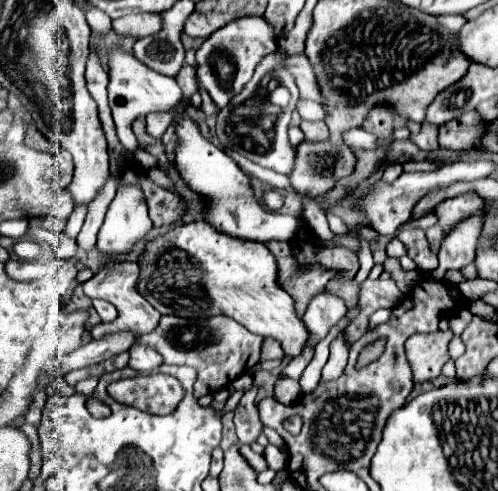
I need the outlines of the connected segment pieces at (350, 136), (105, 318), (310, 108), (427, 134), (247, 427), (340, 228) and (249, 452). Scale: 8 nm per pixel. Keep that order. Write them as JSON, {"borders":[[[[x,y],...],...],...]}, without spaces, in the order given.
{"borders":[[[[356,128],[352,132],[346,132],[344,140],[352,148],[362,148],[362,150],[376,150],[376,148],[380,148],[378,138],[372,132],[364,130],[364,128]]],[[[92,300],[92,306],[96,308],[96,312],[100,314],[102,322],[110,322],[116,318],[116,308],[110,304],[110,302],[104,302],[104,300]]],[[[300,98],[298,104],[296,104],[296,110],[298,110],[298,114],[300,114],[302,120],[322,120],[324,118],[322,106],[318,102],[304,102]]],[[[423,122],[420,132],[417,135],[410,135],[409,139],[421,150],[434,151],[439,147],[437,143],[438,128],[438,126]]],[[[254,382],[248,392],[244,392],[240,404],[234,410],[234,424],[240,444],[252,444],[256,436],[262,432],[262,422],[258,418],[258,410],[254,408],[254,398],[260,386]]],[[[326,213],[326,217],[328,219],[330,229],[334,234],[348,234],[348,232],[354,232],[342,221],[340,217],[331,213]]],[[[241,445],[239,447],[240,453],[249,463],[249,465],[257,472],[260,473],[267,469],[267,464],[261,454],[254,452],[249,445]]]]}

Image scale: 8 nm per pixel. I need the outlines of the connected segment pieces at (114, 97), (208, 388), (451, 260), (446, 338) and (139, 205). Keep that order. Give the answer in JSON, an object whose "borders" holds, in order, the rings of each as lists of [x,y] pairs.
{"borders":[[[[122,50],[110,52],[110,90],[108,90],[108,96],[110,96],[110,108],[112,108],[112,116],[116,122],[120,143],[132,152],[138,149],[139,144],[133,131],[130,130],[130,124],[138,116],[146,116],[150,112],[172,112],[184,100],[184,94],[174,78],[168,78],[164,74],[150,70],[148,66],[144,66],[142,62],[132,58],[132,54],[126,54]]],[[[220,314],[206,320],[188,320],[176,316],[162,316],[156,330],[144,334],[138,342],[154,346],[166,364],[192,366],[198,370],[198,380],[194,384],[196,398],[204,394],[218,392],[228,386],[242,372],[250,370],[260,362],[262,338],[240,326],[236,320]]],[[[468,218],[464,222],[460,222],[442,242],[440,252],[438,252],[438,268],[434,272],[430,272],[430,276],[426,280],[436,280],[442,282],[448,270],[454,268],[462,268],[466,266],[466,260],[474,260],[472,250],[476,248],[476,240],[482,232],[482,218]]],[[[438,330],[436,334],[414,334],[406,341],[406,357],[414,382],[426,382],[440,376],[442,366],[448,362],[450,340],[450,330]]],[[[118,186],[116,196],[106,212],[106,220],[98,232],[98,248],[112,258],[114,254],[126,254],[138,240],[146,236],[146,232],[152,228],[152,220],[148,216],[148,206],[144,192],[140,186]]]]}

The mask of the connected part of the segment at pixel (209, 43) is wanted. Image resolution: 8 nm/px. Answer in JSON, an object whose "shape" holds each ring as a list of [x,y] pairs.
{"shape":[[[240,16],[212,32],[202,46],[196,50],[196,76],[200,86],[208,90],[218,108],[228,106],[230,98],[242,90],[242,86],[252,78],[258,62],[262,62],[270,52],[278,50],[278,40],[274,26],[264,16]]]}

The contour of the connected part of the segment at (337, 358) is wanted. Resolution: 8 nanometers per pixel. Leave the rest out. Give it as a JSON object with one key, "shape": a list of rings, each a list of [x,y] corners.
{"shape":[[[340,330],[340,334],[330,344],[330,358],[322,370],[322,380],[334,380],[342,374],[344,366],[348,362],[348,342],[346,342],[346,330]]]}

